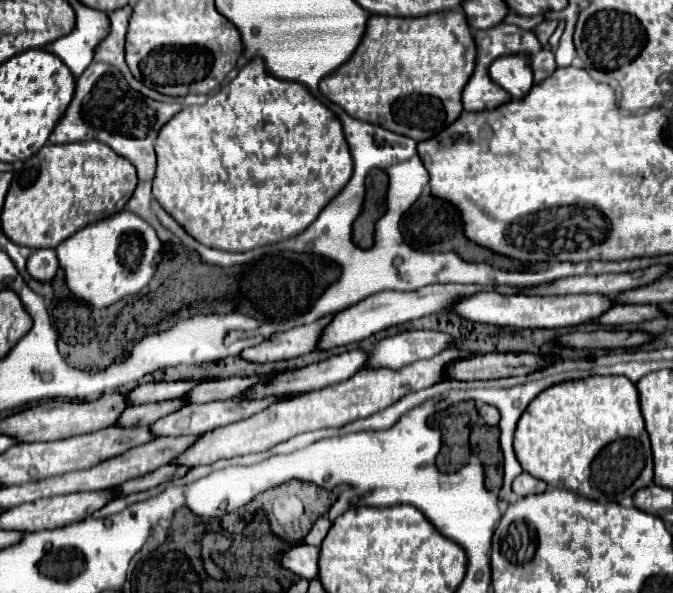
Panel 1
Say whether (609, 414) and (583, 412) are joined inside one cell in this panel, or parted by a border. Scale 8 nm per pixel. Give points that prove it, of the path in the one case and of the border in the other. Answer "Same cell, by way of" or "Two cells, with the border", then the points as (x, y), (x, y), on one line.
Same cell, by way of (596, 422)

